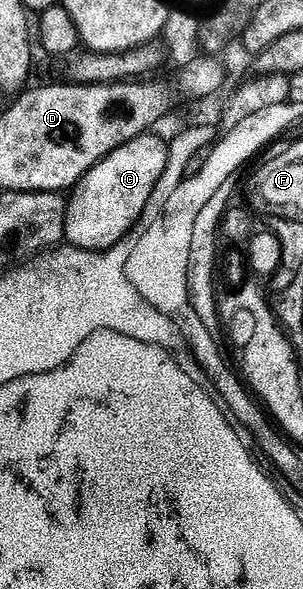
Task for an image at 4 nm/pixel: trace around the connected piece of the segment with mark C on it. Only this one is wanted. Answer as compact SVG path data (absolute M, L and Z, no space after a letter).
M148 131L117 147L74 186L67 206L67 241L76 249L104 253L122 240L142 217L167 166L168 142Z

